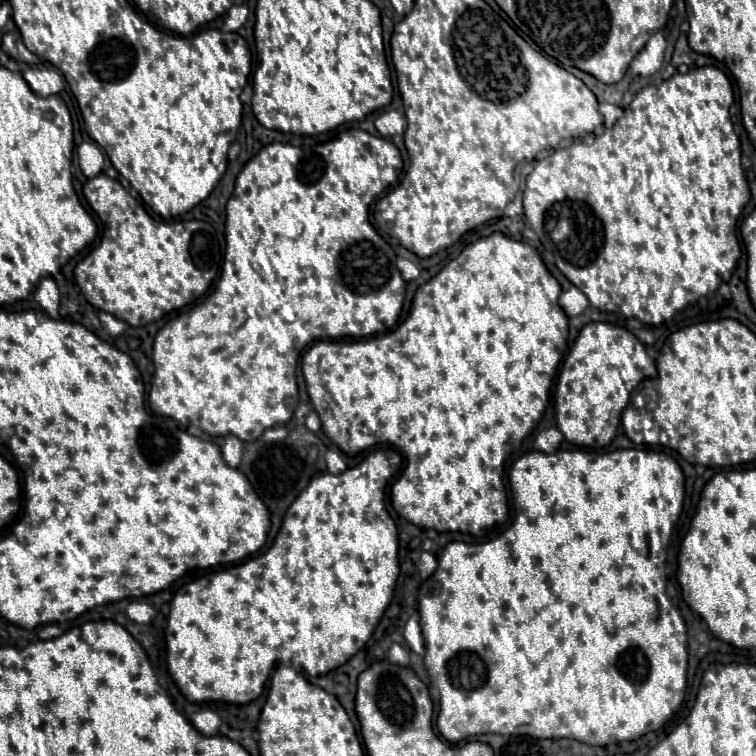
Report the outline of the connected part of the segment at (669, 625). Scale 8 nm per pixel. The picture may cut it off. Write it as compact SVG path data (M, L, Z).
M574 449L574 451L556 451L556 455L532 451L530 455L522 455L510 469L510 489L512 489L512 501L514 501L514 521L512 525L496 539L488 543L478 543L478 545L466 545L466 543L450 543L442 555L438 557L438 569L436 573L426 579L420 587L420 627L422 635L426 641L426 655L424 655L424 665L428 669L430 679L429 692L431 696L439 699L438 705L438 727L439 734L448 743L460 743L468 737L474 735L484 735L484 733L498 733L498 735L532 735L536 739L576 739L594 747L606 747L610 743L620 743L620 741L636 741L646 733L658 731L682 705L684 693L686 693L686 669L688 669L688 635L686 635L686 625L678 609L672 605L668 591L666 591L666 549L674 531L674 525L682 513L682 503L684 503L684 475L680 465L674 461L674 457L662 453L662 451L652 451L652 449L618 449L610 453L594 453L594 451L584 451L584 449Z

